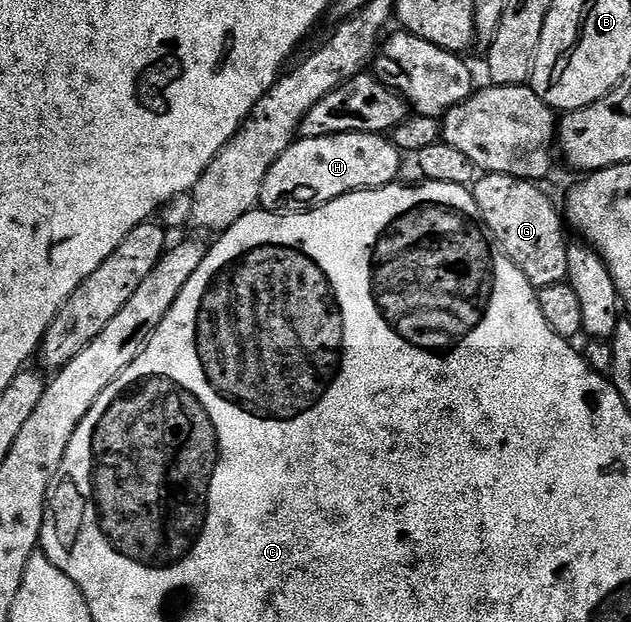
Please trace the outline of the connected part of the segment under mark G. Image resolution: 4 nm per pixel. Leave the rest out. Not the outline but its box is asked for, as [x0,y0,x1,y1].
[473,174,569,289]

